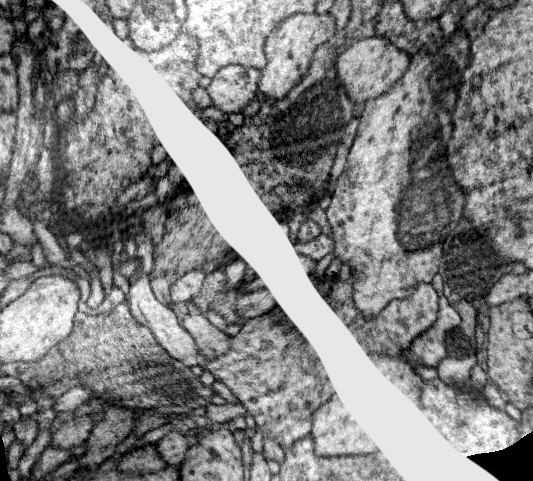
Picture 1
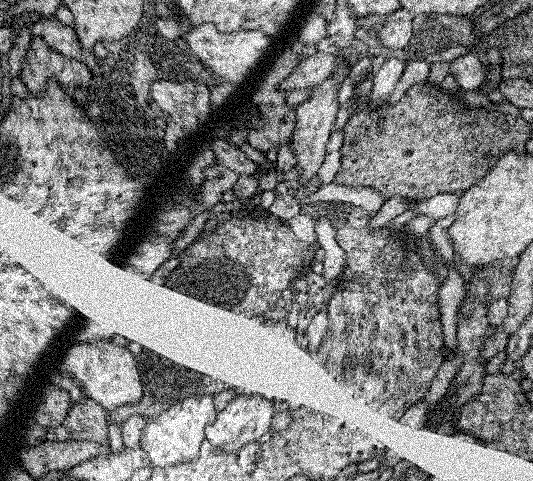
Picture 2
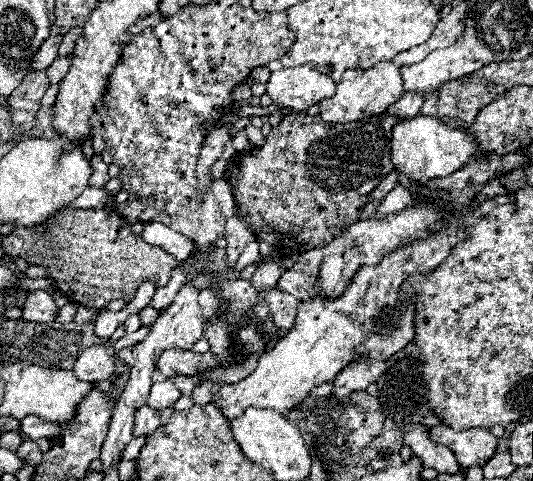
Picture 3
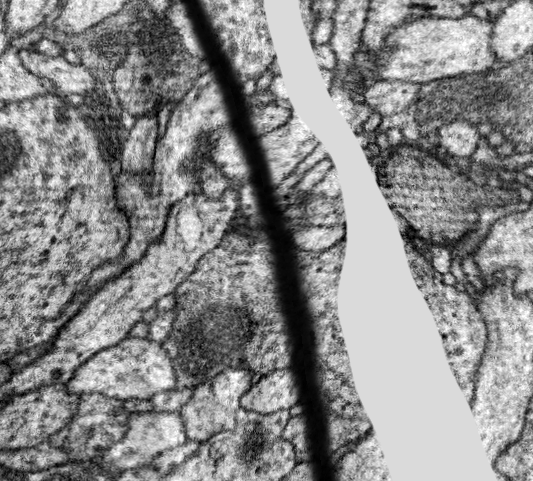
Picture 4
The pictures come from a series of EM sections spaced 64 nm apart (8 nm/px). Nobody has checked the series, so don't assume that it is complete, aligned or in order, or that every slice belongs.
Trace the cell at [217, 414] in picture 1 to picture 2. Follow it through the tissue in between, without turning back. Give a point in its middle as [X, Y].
[314, 70]

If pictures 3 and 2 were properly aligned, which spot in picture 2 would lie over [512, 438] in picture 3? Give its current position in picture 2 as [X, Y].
[2, 83]

